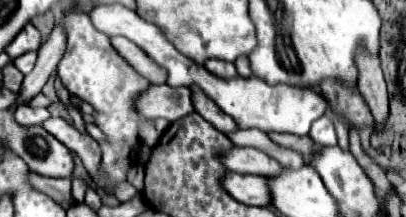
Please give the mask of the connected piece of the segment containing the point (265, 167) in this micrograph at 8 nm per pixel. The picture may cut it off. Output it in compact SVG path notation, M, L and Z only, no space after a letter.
M237 146L221 154L221 164L225 164L229 172L257 174L257 176L275 176L283 170L283 166L265 152L257 148L237 148Z

